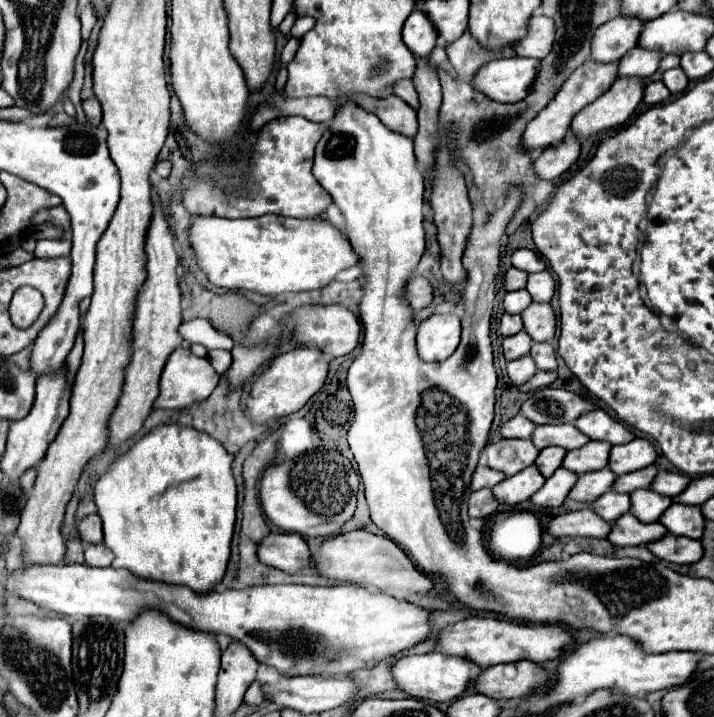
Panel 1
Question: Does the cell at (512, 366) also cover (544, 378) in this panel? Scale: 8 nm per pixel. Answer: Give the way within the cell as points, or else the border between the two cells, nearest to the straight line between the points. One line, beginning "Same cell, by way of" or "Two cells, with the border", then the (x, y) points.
Two cells, with the border (519, 388), (521, 387), (521, 385), (523, 385), (523, 383), (526, 383), (529, 379), (531, 379), (531, 377), (535, 375), (535, 373), (538, 370)

